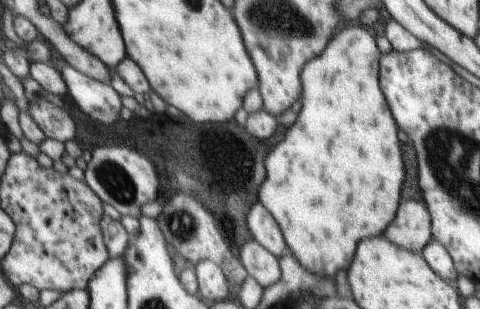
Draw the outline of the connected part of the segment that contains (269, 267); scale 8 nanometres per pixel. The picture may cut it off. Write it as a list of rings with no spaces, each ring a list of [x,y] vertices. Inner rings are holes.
[[[248,237],[241,246],[241,262],[248,268],[249,274],[261,284],[263,288],[275,284],[280,280],[282,270],[280,261],[272,251],[265,248],[257,239]]]

